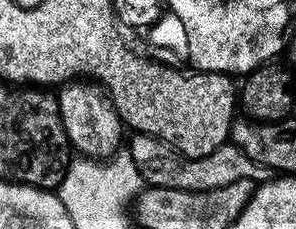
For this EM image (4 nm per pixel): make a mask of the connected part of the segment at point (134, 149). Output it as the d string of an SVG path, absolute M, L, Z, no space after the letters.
M140 133L132 137L134 139L130 141L129 147L127 143L127 154L133 158L133 164L137 166L137 172L140 173L142 180L151 187L170 187L180 191L206 191L207 189L219 189L223 185L231 185L231 181L243 181L244 179L265 181L271 175L268 167L261 167L255 161L251 161L239 148L232 145L215 149L215 153L202 159L186 159L184 155L178 155L169 144L162 143L160 139Z

